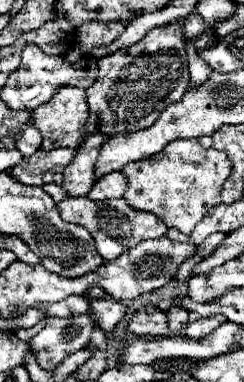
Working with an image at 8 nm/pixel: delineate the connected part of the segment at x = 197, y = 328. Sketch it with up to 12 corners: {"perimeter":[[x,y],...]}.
{"perimeter":[[221,314],[199,318],[187,324],[185,334],[199,340],[219,328]]}

